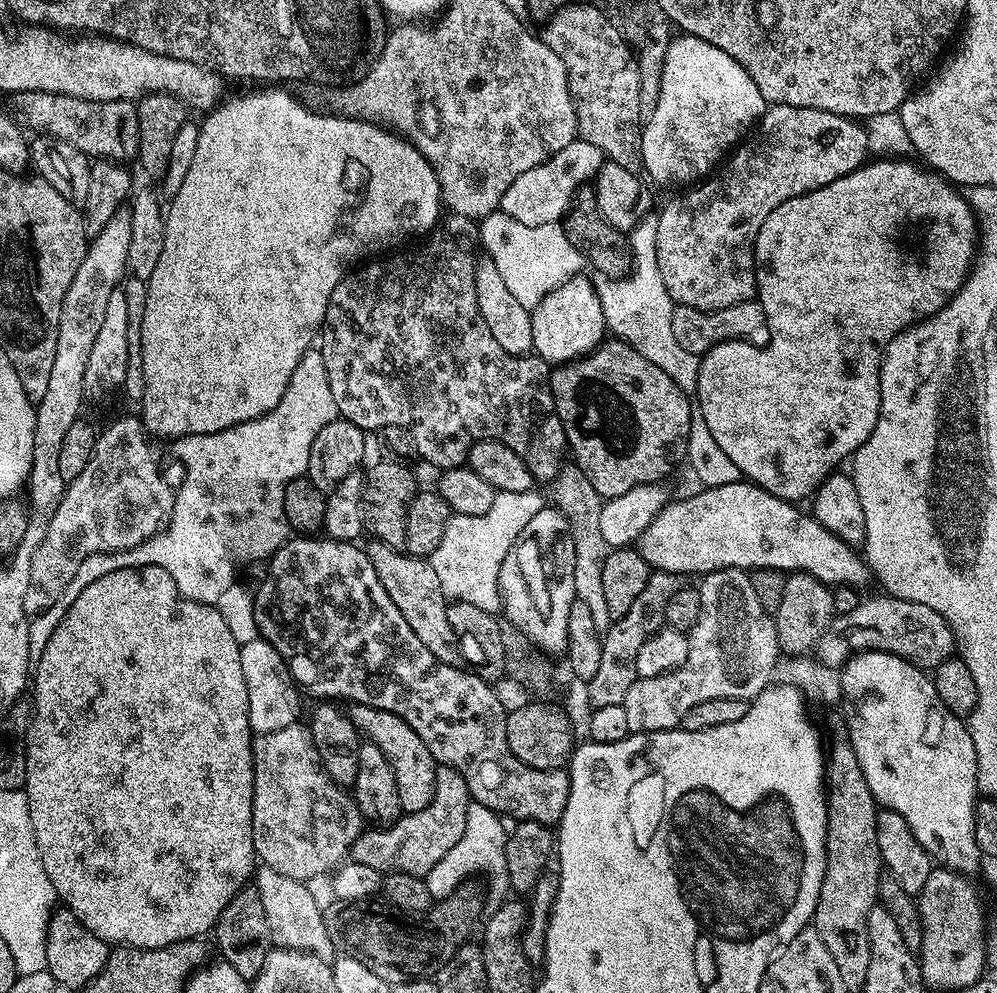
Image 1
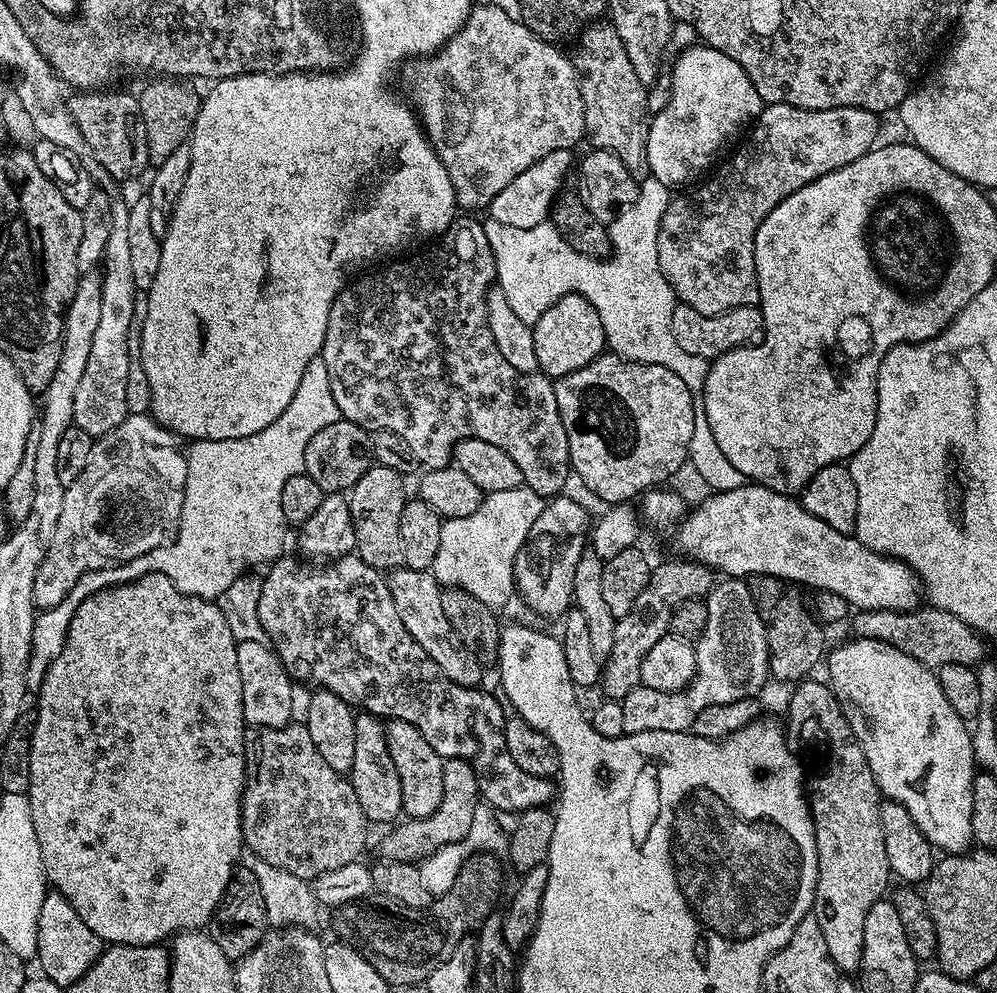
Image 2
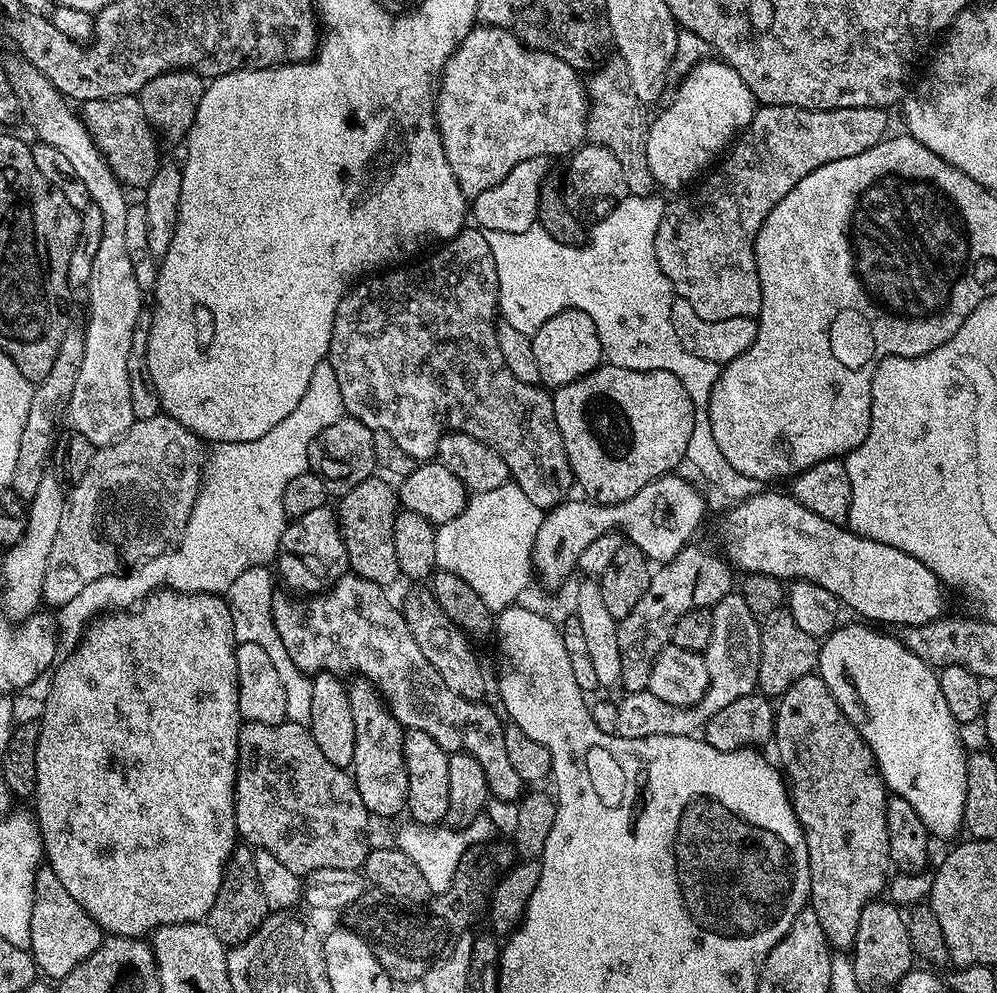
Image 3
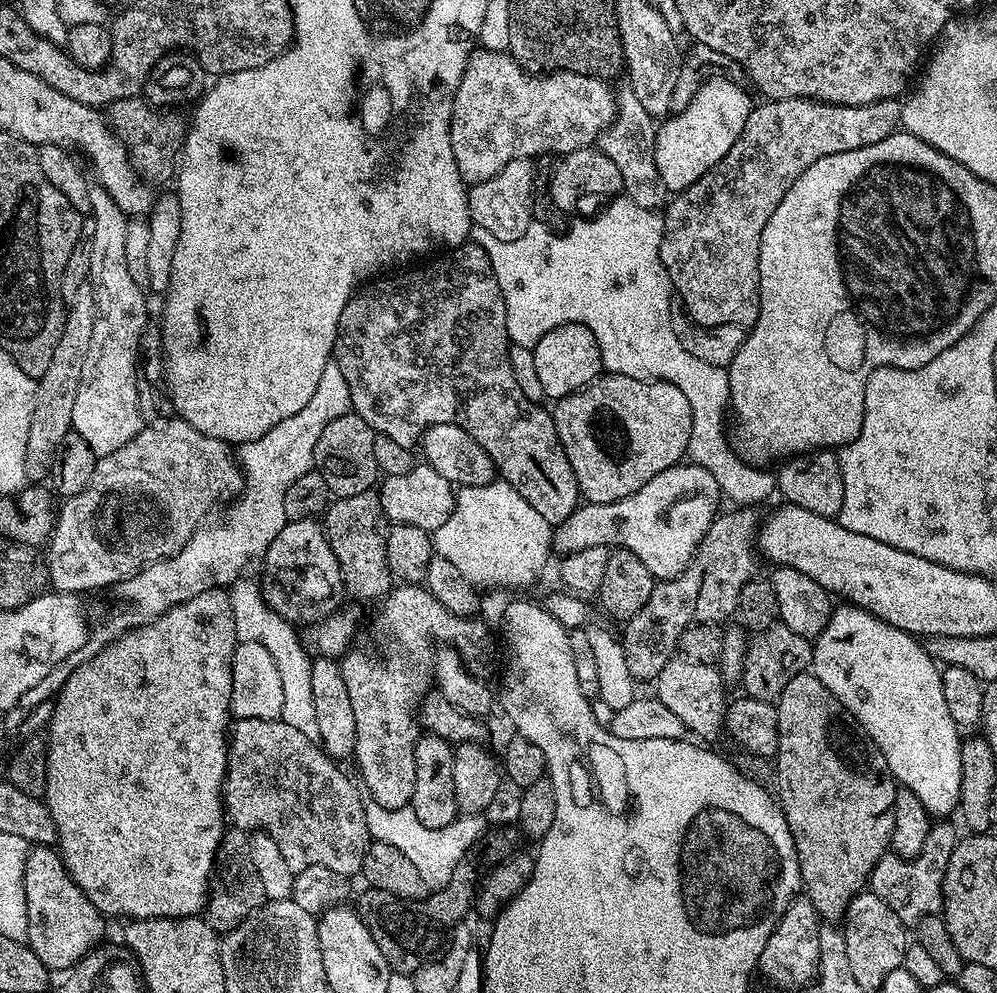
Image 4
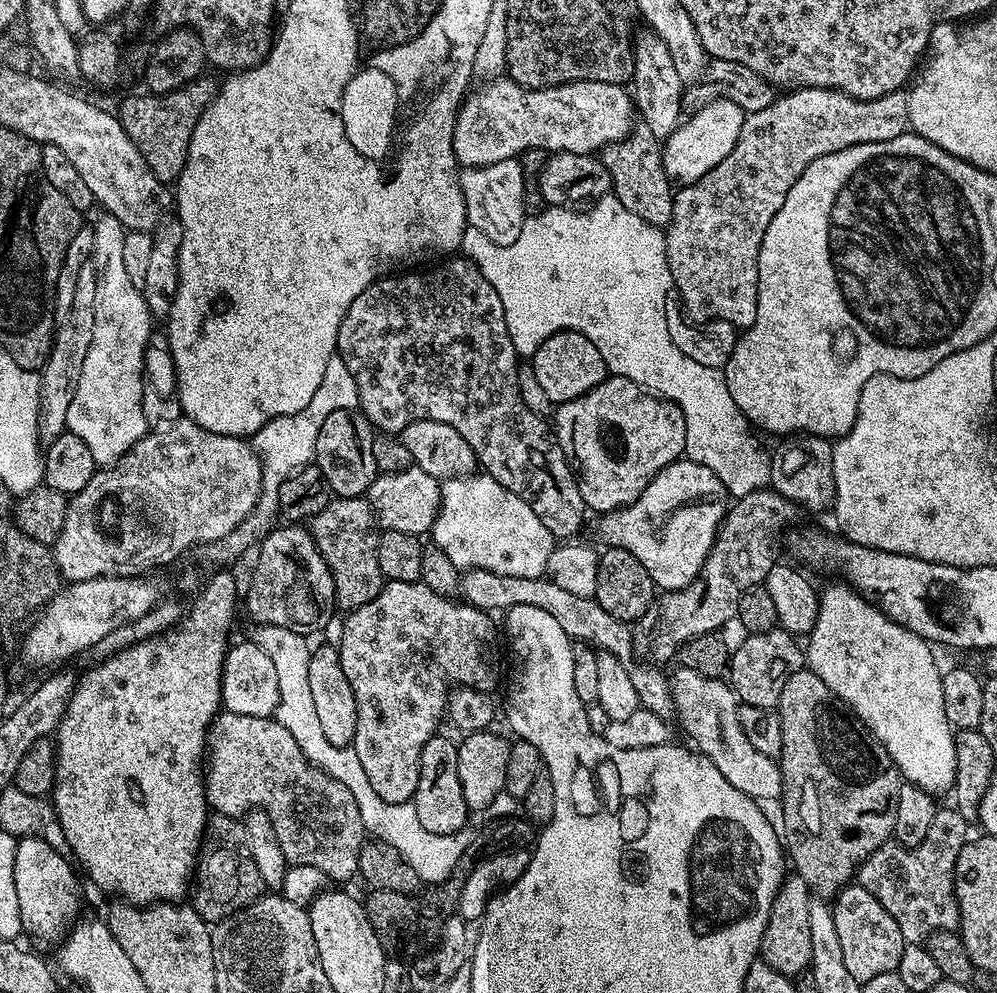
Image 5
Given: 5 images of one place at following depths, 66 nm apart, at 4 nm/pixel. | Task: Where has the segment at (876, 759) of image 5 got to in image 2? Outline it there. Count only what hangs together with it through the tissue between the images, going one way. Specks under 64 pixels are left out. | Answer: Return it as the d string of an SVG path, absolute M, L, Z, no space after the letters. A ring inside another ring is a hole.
M805 678L793 687L796 689L793 690L792 697L788 700L788 724L786 723L786 732L789 737L801 736L804 740L812 740L817 736L820 740L828 739L828 757L825 758L824 765L820 768L820 773L813 780L811 777L810 787L806 792L812 809L812 825L816 831L816 849L818 850L818 878L816 879L816 893L814 894L811 915L816 917L818 927L822 929L822 938L826 938L826 950L830 950L830 958L836 963L837 968L844 974L856 974L859 973L860 963L862 962L862 926L866 926L866 914L870 911L870 906L874 906L874 902L885 899L886 893L890 888L890 883L888 884L890 873L886 862L886 842L882 842L882 822L880 821L882 793L880 787L876 785L874 774L870 774L870 766L866 762L866 754L862 754L862 746L852 736L850 726L842 714L839 702L836 700L835 692L832 691L827 683L821 682L819 684L818 681L812 679Z

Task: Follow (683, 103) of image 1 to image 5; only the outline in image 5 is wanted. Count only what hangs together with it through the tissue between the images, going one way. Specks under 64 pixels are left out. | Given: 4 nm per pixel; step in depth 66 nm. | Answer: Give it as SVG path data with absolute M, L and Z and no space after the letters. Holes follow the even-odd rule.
M723 98L709 99L701 108L695 109L689 115L692 117L689 120L687 117L663 141L664 169L668 179L683 186L698 182L702 174L714 170L714 166L734 150L734 142L738 142L738 134L742 134L745 115L737 104Z

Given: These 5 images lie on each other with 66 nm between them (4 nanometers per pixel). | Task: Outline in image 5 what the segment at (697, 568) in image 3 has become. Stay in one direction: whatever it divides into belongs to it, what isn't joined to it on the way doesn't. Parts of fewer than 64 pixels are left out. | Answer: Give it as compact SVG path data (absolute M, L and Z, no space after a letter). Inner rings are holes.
M771 487L733 499L716 532L716 545L700 568L700 575L690 586L664 592L653 599L646 614L631 625L631 651L637 652L641 661L664 666L687 640L719 633L723 624L733 623L742 594L763 585L771 568L778 563L775 548L782 544L799 516L802 516L801 509L782 494L773 492Z

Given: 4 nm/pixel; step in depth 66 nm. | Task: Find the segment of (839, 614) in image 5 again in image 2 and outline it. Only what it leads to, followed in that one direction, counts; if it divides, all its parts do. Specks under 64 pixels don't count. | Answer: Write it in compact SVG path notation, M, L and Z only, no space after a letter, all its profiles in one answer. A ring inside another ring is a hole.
M870 638L851 639L827 653L826 680L836 694L853 738L862 746L862 754L866 754L866 762L870 766L870 774L874 774L876 785L887 799L906 806L910 818L918 822L918 830L926 834L933 849L944 854L969 851L972 844L972 779L978 771L969 725L956 713L954 706L946 702L939 675L933 669L910 658L910 654L902 654L902 650L893 644Z

